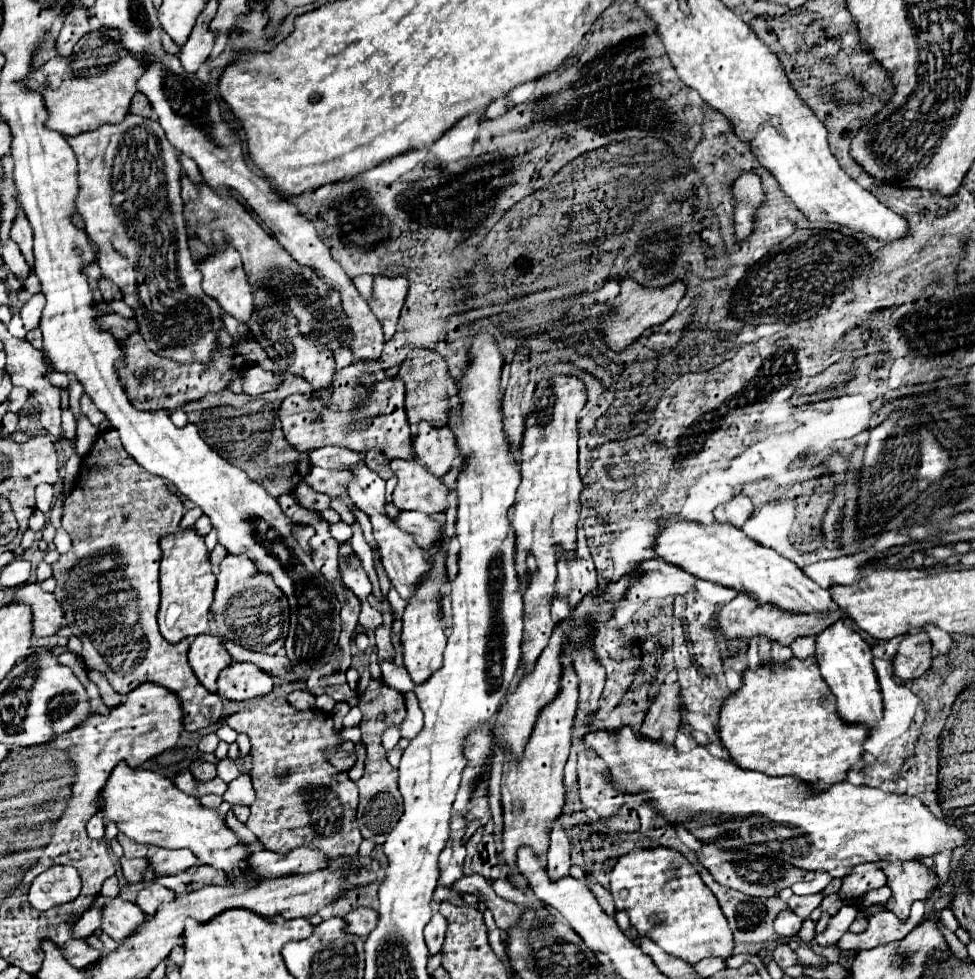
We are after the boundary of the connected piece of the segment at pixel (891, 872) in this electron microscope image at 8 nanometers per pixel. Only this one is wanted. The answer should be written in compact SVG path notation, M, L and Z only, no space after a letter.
M879 862L891 888L891 898L885 902L885 910L893 912L903 922L909 916L909 908L915 900L927 900L941 886L937 874L921 862Z

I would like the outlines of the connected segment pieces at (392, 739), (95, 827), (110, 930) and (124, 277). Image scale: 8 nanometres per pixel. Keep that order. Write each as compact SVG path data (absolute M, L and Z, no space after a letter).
M389 726L389 728L385 728L385 732L383 732L383 740L381 740L383 748L393 748L393 746L397 746L399 740L401 740L401 734L399 734L399 728L397 728L397 726Z
M95 814L89 822L87 822L87 834L91 838L103 838L105 836L105 824L103 824L103 816Z
M113 898L103 908L101 928L115 942L121 944L129 932L137 932L137 928L145 922L145 914L131 902L123 902L121 898Z
M145 120L143 128L139 126L139 132L107 132L107 126L99 126L97 130L83 132L79 136L65 136L65 140L69 140L79 162L77 210L85 218L89 238L99 244L101 274L119 286L123 302L133 308L139 334L145 344L155 354L181 364L195 360L209 364L217 332L223 326L219 318L221 306L201 290L201 272L197 270L187 246L189 234L183 218L179 186L181 164L177 150L165 140L163 128L153 120Z

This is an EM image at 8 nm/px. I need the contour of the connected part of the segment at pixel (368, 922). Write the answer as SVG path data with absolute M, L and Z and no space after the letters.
M357 908L345 916L345 932L367 936L377 924L377 912L371 908Z

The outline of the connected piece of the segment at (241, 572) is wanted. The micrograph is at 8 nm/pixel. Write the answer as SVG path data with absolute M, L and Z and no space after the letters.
M229 554L219 566L215 600L211 606L211 612L219 626L225 614L225 608L229 606L229 600L233 600L233 596L241 596L241 592L249 588L261 588L265 592L271 592L273 596L281 596L281 592L273 584L273 578L257 572L255 564L247 556Z

